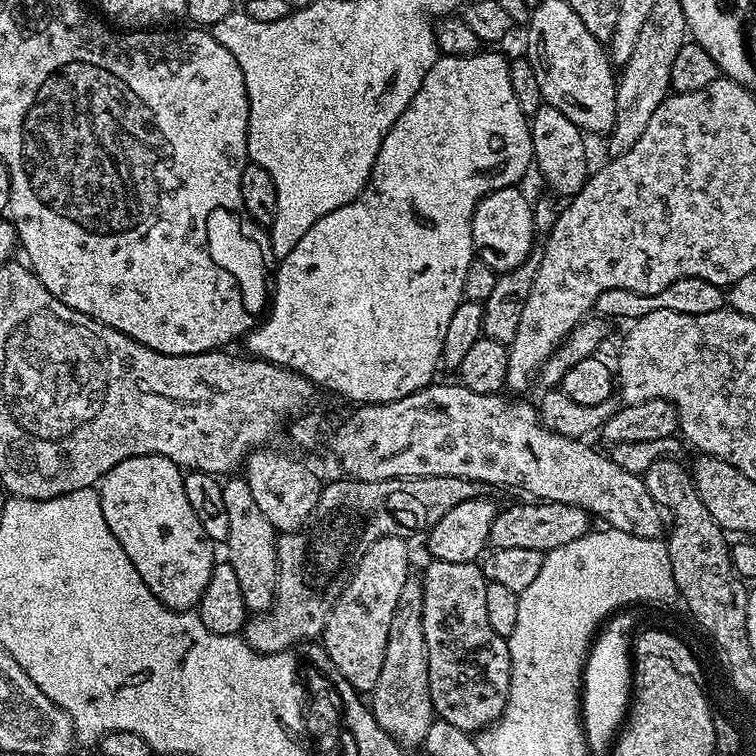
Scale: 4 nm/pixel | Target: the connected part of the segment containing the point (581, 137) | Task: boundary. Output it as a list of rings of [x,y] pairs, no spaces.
[[[541,103],[530,116],[532,129],[532,159],[534,168],[542,177],[545,185],[552,187],[563,198],[571,198],[584,189],[584,181],[590,175],[588,168],[588,152],[584,149],[585,133],[581,132],[562,110],[554,110],[554,106]]]

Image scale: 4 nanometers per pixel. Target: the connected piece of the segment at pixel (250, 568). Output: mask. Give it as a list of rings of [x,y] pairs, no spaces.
[[[231,477],[223,483],[225,507],[230,515],[230,534],[224,541],[228,554],[226,560],[237,575],[238,586],[242,589],[243,602],[249,613],[260,616],[271,611],[274,602],[280,565],[280,556],[276,554],[278,541],[274,527],[262,514],[258,502],[254,501],[247,479],[238,477]]]

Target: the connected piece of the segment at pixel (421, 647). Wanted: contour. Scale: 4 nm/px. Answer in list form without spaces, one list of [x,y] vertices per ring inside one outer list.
[[[401,606],[390,622],[390,634],[382,658],[382,674],[370,694],[370,707],[378,725],[404,750],[419,749],[423,745],[434,719],[430,690],[424,692],[424,684],[420,684],[420,672],[427,671],[428,651],[422,634],[420,609]]]

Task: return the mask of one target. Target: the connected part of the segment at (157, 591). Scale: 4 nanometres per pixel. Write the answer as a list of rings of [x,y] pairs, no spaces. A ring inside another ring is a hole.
[[[135,456],[118,462],[114,470],[110,470],[100,479],[98,485],[106,526],[110,526],[114,538],[118,538],[130,562],[134,562],[134,570],[138,570],[142,582],[146,582],[150,594],[154,594],[154,598],[171,610],[192,610],[199,605],[218,560],[212,553],[213,541],[208,539],[206,530],[202,530],[202,522],[198,522],[194,509],[186,498],[184,477],[185,473],[180,465],[170,458]]]

